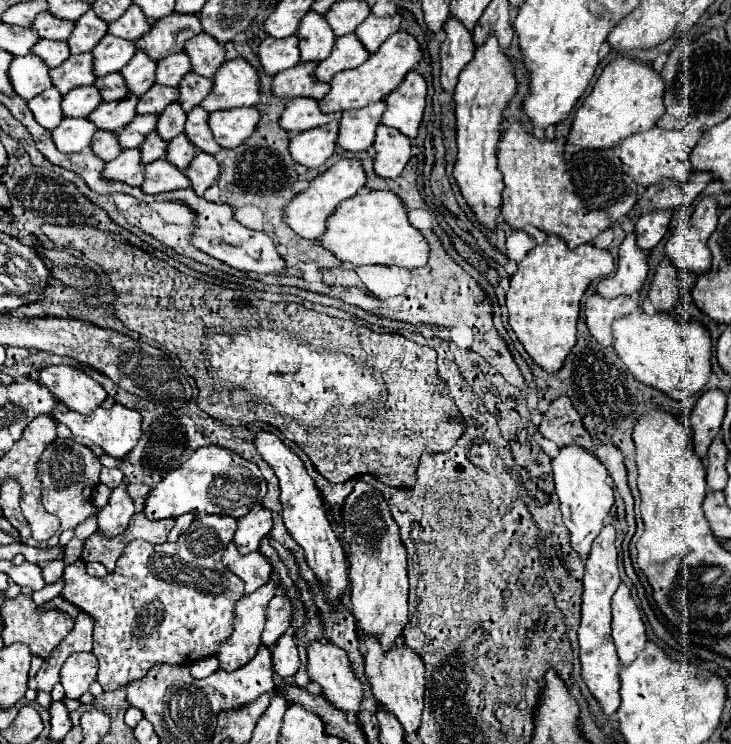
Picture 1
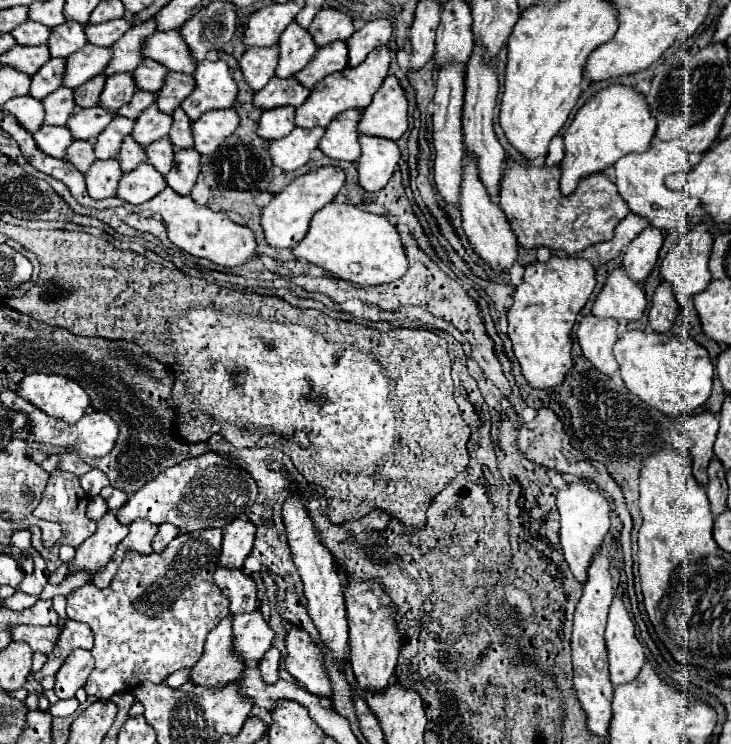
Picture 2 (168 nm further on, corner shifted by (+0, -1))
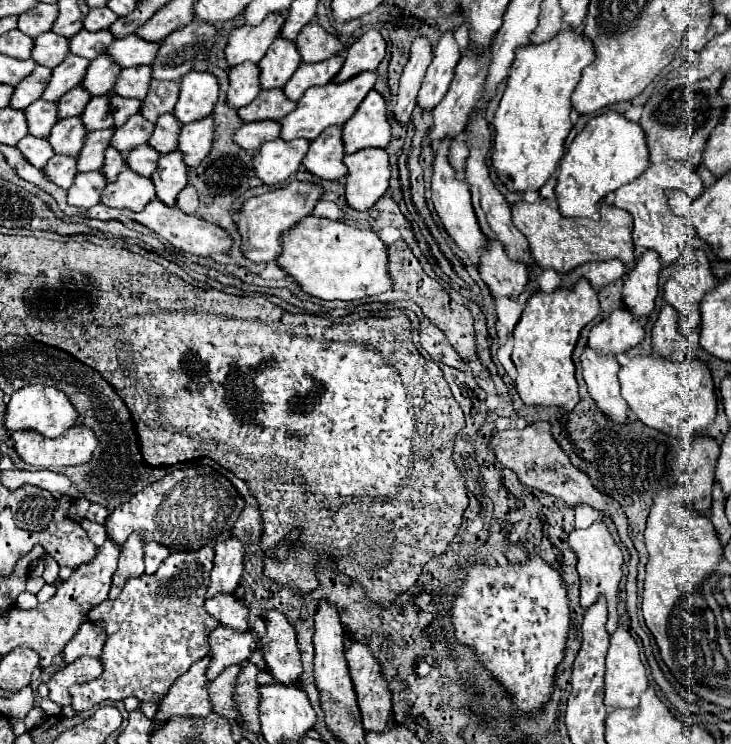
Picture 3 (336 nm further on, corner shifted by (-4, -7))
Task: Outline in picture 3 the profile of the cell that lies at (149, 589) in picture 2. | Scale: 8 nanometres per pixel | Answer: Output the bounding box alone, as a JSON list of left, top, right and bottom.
[69,545,219,719]

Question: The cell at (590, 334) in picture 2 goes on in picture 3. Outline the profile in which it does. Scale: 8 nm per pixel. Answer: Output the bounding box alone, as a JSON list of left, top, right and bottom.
[581,347,629,425]

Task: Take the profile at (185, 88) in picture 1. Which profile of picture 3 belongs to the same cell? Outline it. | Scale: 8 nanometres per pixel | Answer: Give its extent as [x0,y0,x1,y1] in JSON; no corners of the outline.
[139,81,179,123]

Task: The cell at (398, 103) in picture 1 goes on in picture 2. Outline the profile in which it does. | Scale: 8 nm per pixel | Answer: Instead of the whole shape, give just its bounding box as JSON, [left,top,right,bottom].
[359,75,409,141]

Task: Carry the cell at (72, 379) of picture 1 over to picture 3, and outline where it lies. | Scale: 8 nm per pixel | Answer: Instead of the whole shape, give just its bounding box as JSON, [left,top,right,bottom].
[3,385,77,437]

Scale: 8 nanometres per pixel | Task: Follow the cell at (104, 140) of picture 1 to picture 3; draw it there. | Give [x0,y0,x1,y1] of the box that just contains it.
[43,155,75,189]

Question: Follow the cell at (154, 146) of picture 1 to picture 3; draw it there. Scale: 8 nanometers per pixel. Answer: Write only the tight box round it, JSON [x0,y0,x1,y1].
[103,147,125,183]

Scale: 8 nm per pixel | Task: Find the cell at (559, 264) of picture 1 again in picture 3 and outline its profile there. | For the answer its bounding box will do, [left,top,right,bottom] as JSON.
[511,283,599,411]

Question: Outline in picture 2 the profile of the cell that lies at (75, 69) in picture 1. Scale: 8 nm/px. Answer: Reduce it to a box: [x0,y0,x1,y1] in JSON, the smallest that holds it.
[31,59,67,97]

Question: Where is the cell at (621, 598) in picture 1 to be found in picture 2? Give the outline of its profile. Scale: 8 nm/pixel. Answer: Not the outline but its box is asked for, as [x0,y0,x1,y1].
[605,597,645,687]

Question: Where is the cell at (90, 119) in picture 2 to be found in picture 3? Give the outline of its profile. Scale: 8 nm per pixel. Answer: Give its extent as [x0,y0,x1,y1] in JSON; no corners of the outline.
[47,117,87,157]

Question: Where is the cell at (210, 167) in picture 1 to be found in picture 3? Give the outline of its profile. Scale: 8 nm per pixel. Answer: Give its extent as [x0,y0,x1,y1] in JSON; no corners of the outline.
[151,151,187,207]

